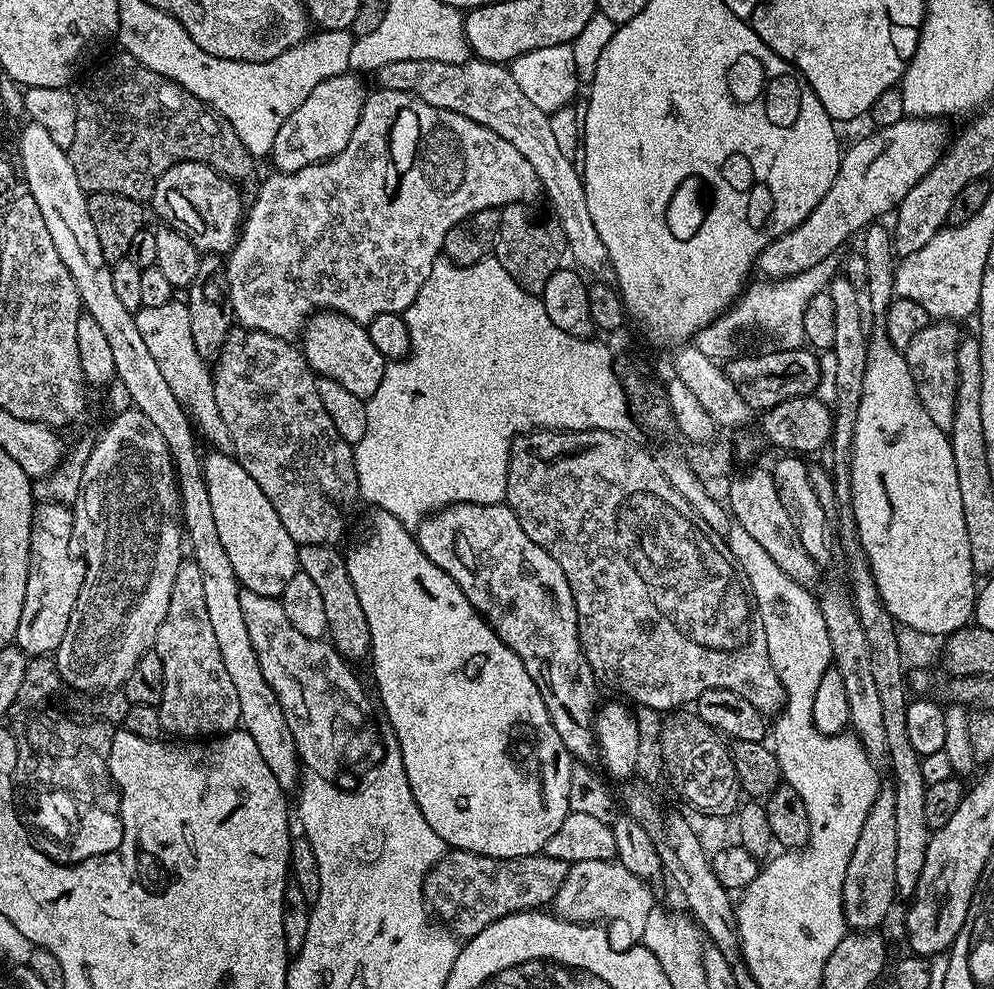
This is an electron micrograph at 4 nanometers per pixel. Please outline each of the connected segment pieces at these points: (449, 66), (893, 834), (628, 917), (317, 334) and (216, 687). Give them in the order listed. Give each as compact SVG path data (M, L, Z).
M475 58L466 64L442 63L440 61L398 61L382 65L376 71L376 77L378 77L379 82L377 85L385 91L404 92L408 95L414 95L426 102L427 105L468 117L492 132L505 132L505 139L510 140L515 148L519 150L519 153L530 162L539 185L544 192L546 190L546 194L566 236L569 248L576 252L583 250L584 246L580 239L589 239L591 227L588 223L588 209L584 197L581 173L574 167L571 157L561 153L558 142L555 141L549 113L538 109L534 102L531 102L522 93L522 90L519 90L511 69L508 69L505 65Z
M888 782L881 783L880 791L872 798L868 807L861 833L856 839L856 849L852 851L846 866L846 878L842 886L844 919L852 930L876 930L888 916L892 903L898 897L894 861L898 855L898 817L895 814L896 790Z
M580 860L571 865L562 882L562 886L556 891L554 901L555 915L562 920L570 920L573 924L599 924L606 926L608 941L614 950L625 952L627 948L635 948L644 939L644 927L646 918L654 907L652 901L653 889L643 879L630 873L624 866L612 860Z
M321 310L307 321L307 328L302 352L313 373L320 372L316 374L329 380L337 380L339 384L346 386L346 390L350 390L350 394L361 398L372 396L374 390L378 390L384 377L386 358L374 346L365 325Z
M184 562L178 569L169 612L156 631L154 650L162 662L163 692L157 707L165 735L174 738L215 738L239 727L241 702L234 690L234 682L226 670L226 662L222 662L218 638L214 638L214 626L210 626L210 614L206 614L206 594L199 563Z

